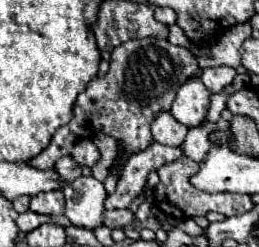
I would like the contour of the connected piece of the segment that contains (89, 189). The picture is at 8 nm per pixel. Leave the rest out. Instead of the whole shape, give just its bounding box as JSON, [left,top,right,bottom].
[64,177,106,229]

